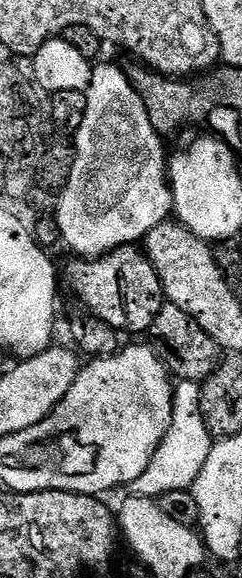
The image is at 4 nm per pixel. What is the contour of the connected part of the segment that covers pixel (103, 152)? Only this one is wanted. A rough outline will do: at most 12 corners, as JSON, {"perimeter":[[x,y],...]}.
{"perimeter":[[98,62],[56,200],[77,257],[173,215],[163,136]]}

